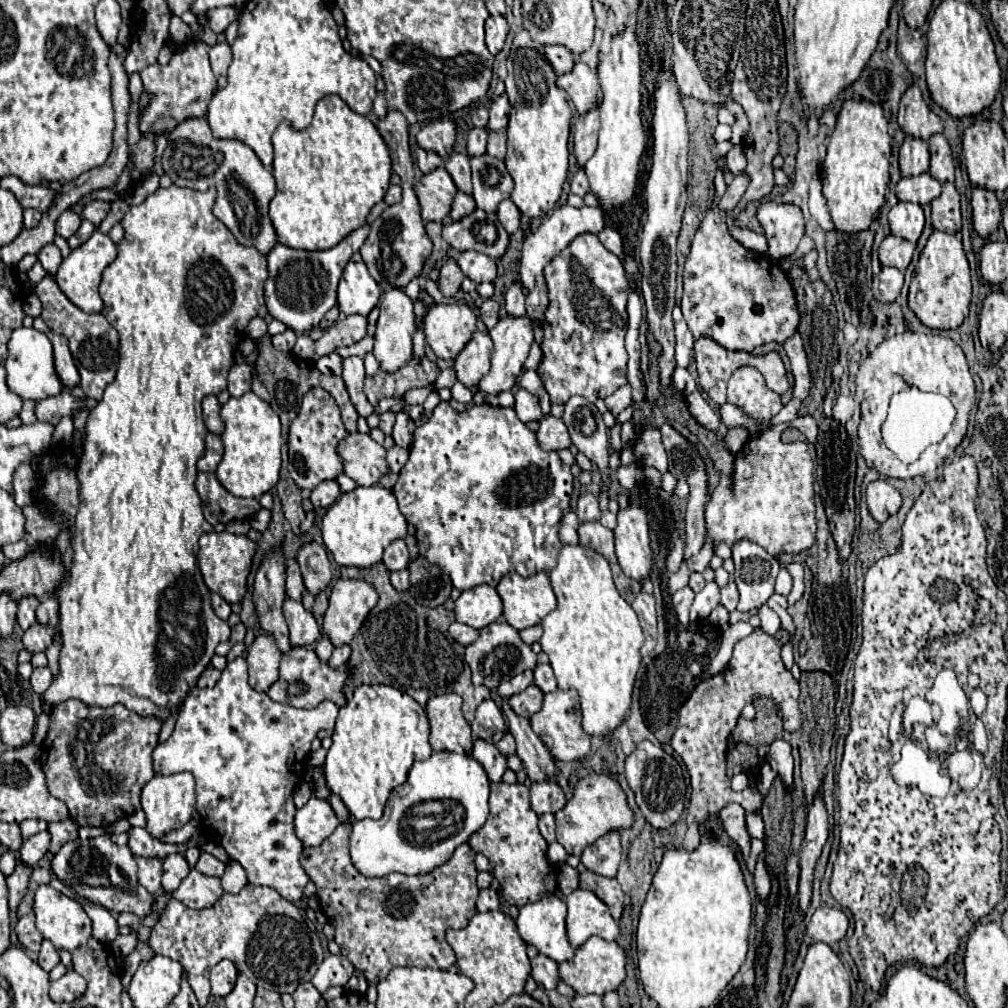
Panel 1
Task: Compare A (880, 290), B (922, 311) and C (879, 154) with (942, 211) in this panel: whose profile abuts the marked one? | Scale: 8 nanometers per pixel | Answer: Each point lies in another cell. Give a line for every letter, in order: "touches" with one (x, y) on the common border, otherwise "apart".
A: apart
B: touches (947, 232)
C: apart

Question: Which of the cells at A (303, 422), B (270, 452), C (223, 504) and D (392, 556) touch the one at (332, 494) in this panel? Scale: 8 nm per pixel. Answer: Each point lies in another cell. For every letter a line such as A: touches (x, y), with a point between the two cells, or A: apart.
A: touches (323, 480)
B: apart
C: apart
D: apart

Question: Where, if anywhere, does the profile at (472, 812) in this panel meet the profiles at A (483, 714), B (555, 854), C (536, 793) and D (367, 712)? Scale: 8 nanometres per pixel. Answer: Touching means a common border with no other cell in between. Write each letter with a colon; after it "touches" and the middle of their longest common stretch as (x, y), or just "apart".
A: apart
B: apart
C: apart
D: touches (383, 811)

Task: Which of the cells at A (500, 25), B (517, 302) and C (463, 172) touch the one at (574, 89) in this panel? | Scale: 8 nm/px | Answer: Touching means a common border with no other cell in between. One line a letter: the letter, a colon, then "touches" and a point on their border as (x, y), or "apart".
A: apart
B: apart
C: apart

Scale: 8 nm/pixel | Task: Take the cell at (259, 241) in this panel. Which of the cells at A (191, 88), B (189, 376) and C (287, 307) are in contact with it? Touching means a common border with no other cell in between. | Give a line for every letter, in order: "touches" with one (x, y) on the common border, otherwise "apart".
A: touches (185, 121)
B: touches (218, 218)
C: touches (272, 248)

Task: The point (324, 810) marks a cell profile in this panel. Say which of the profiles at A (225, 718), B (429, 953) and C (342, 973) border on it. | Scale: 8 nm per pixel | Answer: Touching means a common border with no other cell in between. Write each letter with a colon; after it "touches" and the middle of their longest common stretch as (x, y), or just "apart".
A: touches (295, 831)
B: touches (325, 839)
C: apart

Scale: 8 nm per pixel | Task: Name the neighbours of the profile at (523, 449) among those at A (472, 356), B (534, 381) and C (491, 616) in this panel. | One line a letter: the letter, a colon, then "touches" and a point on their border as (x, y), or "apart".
A: apart
B: apart
C: touches (479, 584)

